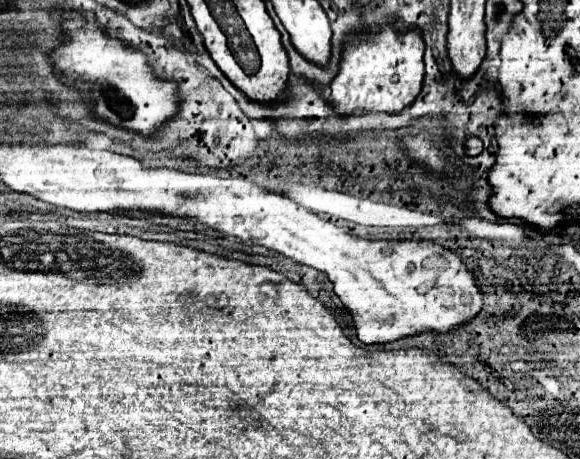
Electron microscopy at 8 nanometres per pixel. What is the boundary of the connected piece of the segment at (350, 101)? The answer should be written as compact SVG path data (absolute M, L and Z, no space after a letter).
M387 22L375 28L361 28L359 32L351 32L347 38L349 40L343 42L341 48L339 72L329 84L329 100L335 104L339 114L359 114L365 110L395 114L417 98L425 76L425 42L419 28L399 32L395 30L395 24Z

